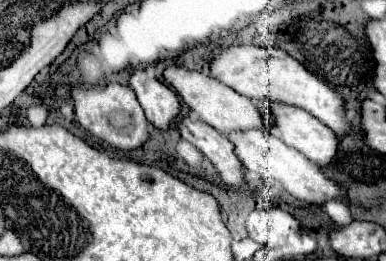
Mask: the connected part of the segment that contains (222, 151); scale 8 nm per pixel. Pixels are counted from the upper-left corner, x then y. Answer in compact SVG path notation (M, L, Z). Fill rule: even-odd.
M184 117L176 121L176 129L212 161L226 185L238 187L244 183L244 173L240 171L242 165L236 157L234 146L224 135L216 135L214 127L196 117Z

